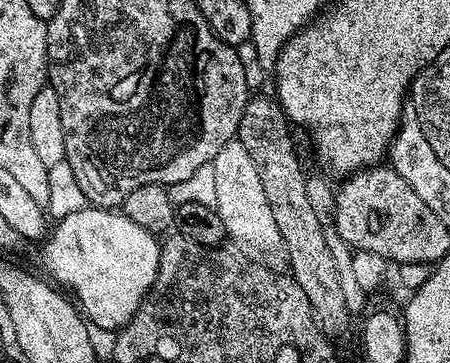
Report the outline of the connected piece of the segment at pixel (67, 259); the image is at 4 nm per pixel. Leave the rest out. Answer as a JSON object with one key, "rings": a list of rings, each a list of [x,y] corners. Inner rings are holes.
{"rings":[[[93,205],[57,220],[56,227],[41,244],[45,274],[59,288],[70,287],[77,306],[93,326],[111,333],[125,327],[156,281],[162,252],[159,240],[117,210]]]}

